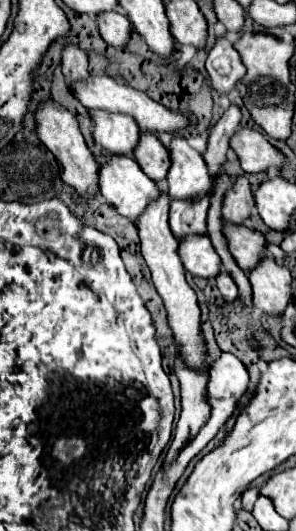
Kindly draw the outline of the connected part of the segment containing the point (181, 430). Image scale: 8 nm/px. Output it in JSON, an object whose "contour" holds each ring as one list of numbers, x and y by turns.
{"contour":[[182,361,176,363,176,375,182,387,182,413,174,433,174,441,164,457,164,467,178,457,182,447,186,447,210,419,208,389,206,389,208,377,194,377,186,369,186,365,182,365]]}

